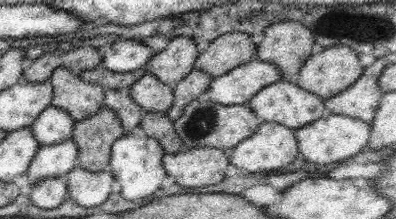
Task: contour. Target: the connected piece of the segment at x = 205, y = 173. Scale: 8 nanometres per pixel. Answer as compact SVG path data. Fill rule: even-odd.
M194 147L174 154L164 154L162 162L167 175L181 187L205 187L215 185L225 178L225 169L230 164L228 153L216 147Z

